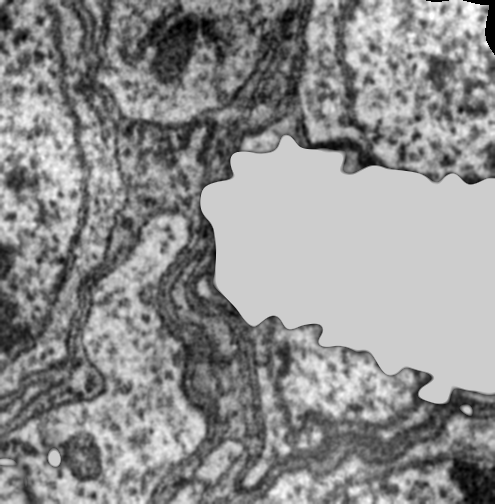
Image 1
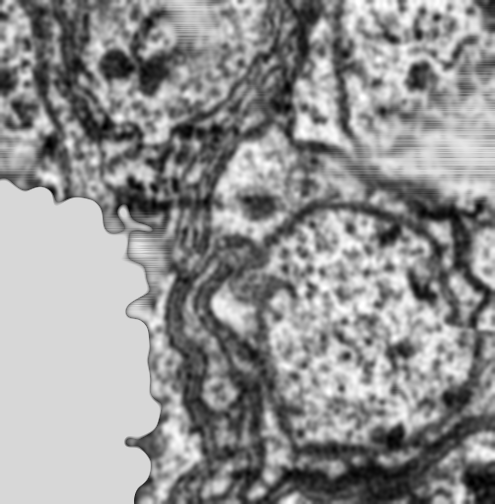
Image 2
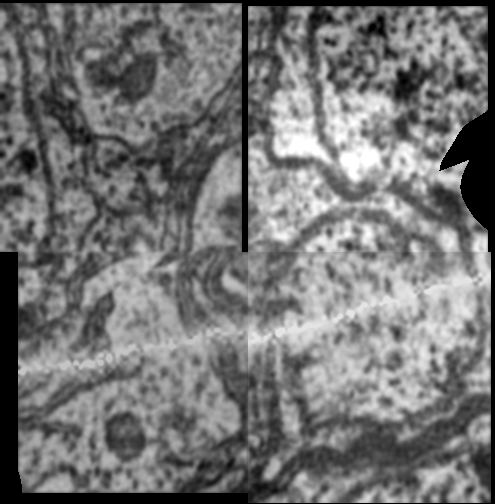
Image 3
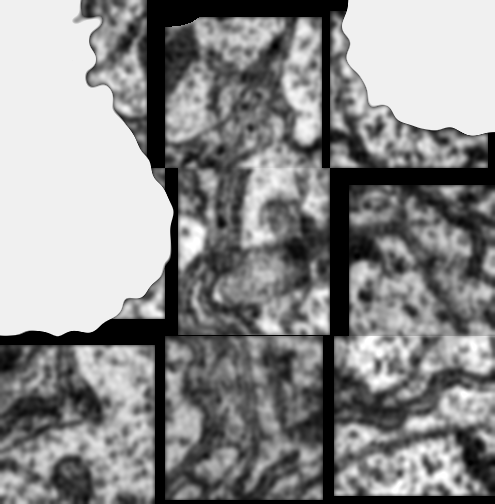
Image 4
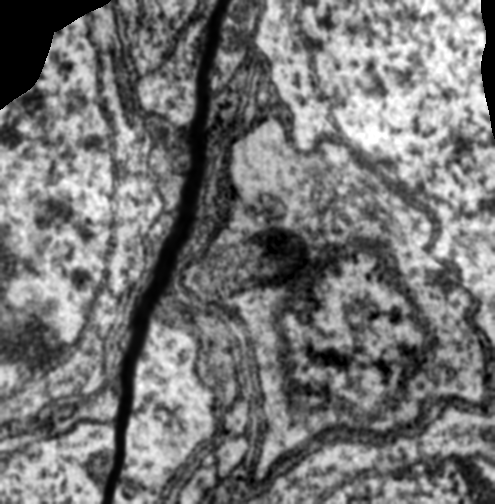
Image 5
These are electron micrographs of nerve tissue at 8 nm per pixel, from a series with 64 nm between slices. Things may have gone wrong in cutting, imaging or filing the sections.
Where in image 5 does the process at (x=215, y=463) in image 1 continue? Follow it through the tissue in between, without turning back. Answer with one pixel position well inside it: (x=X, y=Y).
(x=227, y=456)

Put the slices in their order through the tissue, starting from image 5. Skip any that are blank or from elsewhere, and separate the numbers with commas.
5, 4, 1, 3, 2

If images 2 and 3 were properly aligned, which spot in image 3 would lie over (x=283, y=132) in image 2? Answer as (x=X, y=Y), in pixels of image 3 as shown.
(x=264, y=150)

